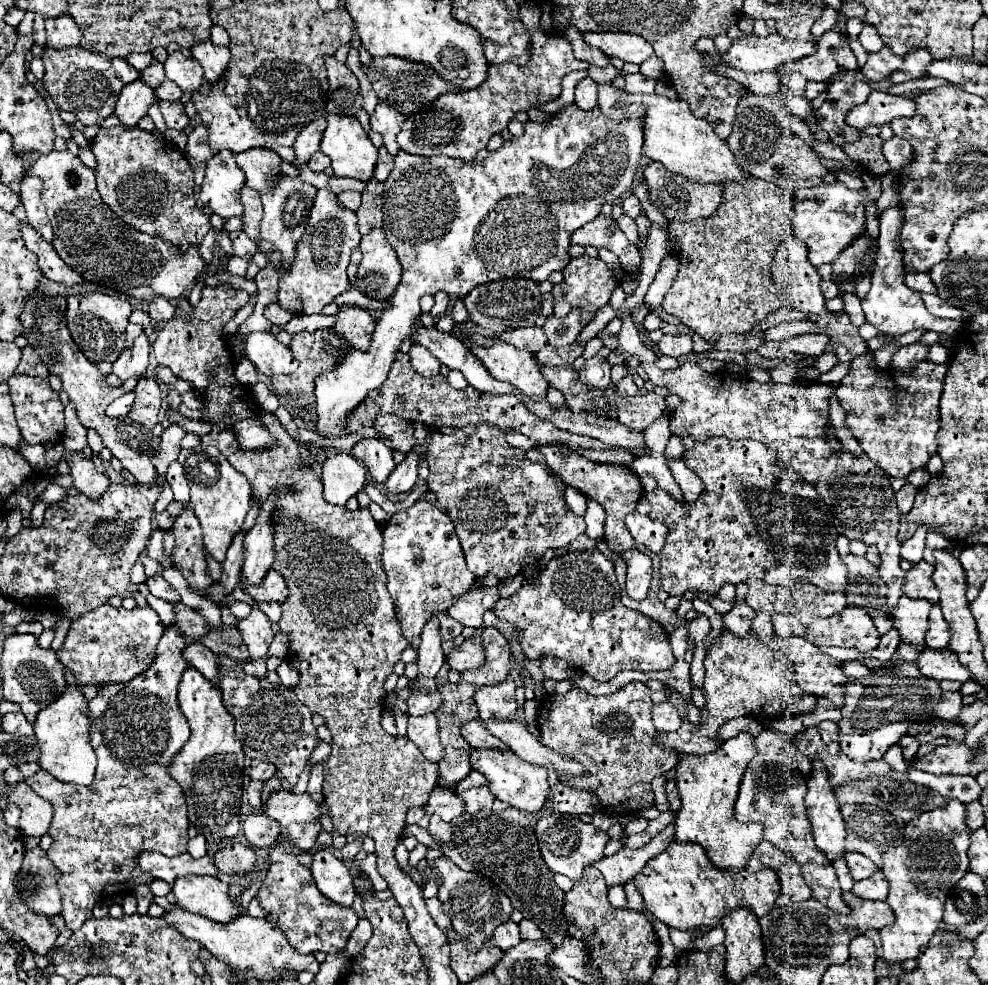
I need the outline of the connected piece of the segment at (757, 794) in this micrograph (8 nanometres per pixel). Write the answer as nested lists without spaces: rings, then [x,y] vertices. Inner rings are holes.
[[[762,730],[754,738],[754,746],[756,756],[748,762],[744,770],[738,800],[734,806],[736,818],[740,822],[760,822],[764,826],[764,840],[768,840],[770,844],[774,844],[800,864],[802,878],[810,886],[812,896],[830,910],[838,914],[848,914],[850,908],[842,902],[842,888],[838,884],[836,870],[832,862],[824,856],[824,852],[820,852],[820,848],[816,848],[814,844],[812,826],[804,806],[804,796],[808,792],[806,786],[808,776],[802,774],[800,770],[790,770],[784,764],[784,758],[792,756],[792,744],[788,736],[774,730]]]

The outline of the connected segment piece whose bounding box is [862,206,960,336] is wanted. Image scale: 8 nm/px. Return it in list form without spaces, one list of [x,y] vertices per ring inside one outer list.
[[[886,208],[880,214],[880,252],[876,258],[876,272],[872,274],[872,288],[862,302],[866,320],[874,324],[880,332],[890,336],[902,336],[912,330],[934,330],[938,334],[956,336],[960,332],[958,320],[946,320],[932,316],[924,302],[922,294],[904,284],[904,264],[902,264],[902,246],[900,246],[900,226],[902,226],[902,208]]]

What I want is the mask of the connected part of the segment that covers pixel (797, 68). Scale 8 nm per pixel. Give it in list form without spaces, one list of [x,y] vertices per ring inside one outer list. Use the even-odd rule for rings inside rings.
[[[836,26],[816,42],[816,52],[814,54],[804,56],[796,62],[778,66],[774,70],[774,74],[778,76],[780,92],[784,92],[784,88],[786,88],[784,78],[786,78],[788,72],[800,72],[806,80],[824,82],[824,80],[832,80],[832,76],[842,74],[846,70],[856,70],[858,68],[856,66],[856,56],[850,50],[846,38],[848,38],[846,32]]]

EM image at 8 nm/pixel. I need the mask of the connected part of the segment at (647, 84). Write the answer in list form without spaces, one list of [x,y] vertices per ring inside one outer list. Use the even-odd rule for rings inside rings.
[[[626,74],[626,92],[636,92],[636,94],[652,94],[656,88],[656,80],[654,78],[646,78],[644,74]]]

